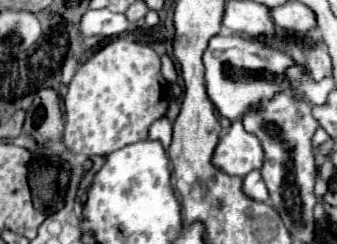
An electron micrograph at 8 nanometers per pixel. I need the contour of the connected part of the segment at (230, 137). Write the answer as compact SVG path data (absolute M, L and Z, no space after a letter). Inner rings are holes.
M233 121L213 151L213 165L227 175L245 177L263 165L263 149L255 135L247 133L241 121Z

